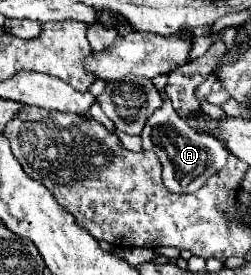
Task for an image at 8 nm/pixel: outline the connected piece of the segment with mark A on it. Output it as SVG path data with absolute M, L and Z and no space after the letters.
M163 92L163 106L145 122L145 128L141 132L143 138L143 150L153 150L157 158L163 164L163 182L171 192L195 192L199 190L209 176L219 172L229 152L223 148L223 144L207 134L195 132L187 122L183 122L177 112L171 106L171 100Z

